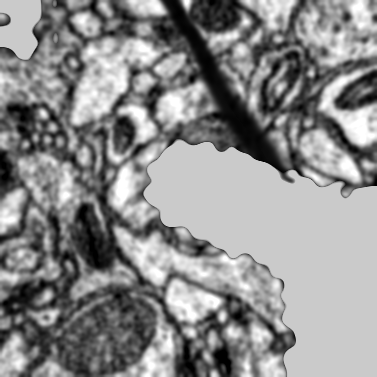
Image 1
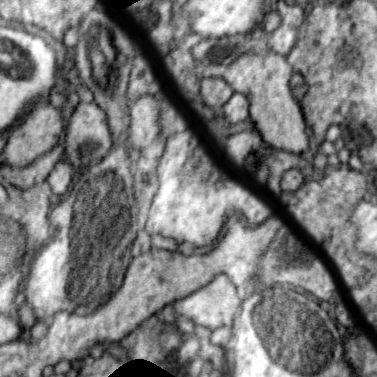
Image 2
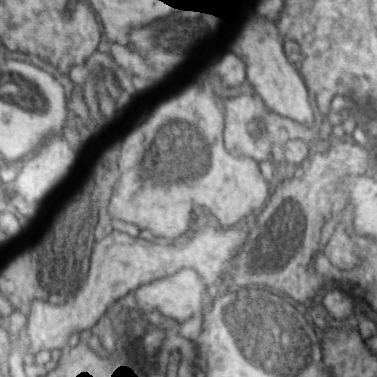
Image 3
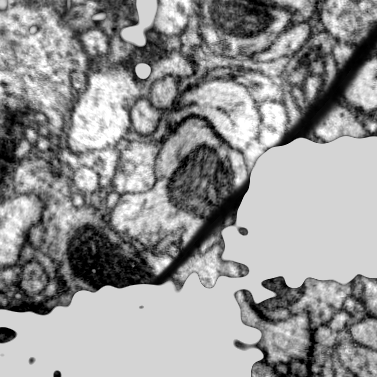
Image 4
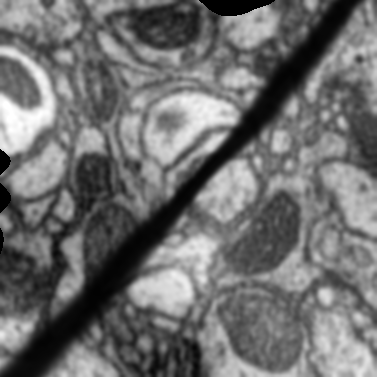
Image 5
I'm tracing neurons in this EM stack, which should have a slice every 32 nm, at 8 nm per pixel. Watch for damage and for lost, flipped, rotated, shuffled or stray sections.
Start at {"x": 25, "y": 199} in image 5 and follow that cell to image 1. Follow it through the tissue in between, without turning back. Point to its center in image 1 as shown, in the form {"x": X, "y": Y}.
{"x": 320, "y": 152}

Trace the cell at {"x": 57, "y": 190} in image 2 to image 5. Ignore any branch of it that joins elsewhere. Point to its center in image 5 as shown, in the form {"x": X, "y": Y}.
{"x": 64, "y": 208}

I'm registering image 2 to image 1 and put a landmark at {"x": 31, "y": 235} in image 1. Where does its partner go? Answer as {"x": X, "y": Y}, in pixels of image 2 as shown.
{"x": 349, "y": 250}

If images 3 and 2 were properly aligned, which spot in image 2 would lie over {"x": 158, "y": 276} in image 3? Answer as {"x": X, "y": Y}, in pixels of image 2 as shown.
{"x": 193, "y": 288}

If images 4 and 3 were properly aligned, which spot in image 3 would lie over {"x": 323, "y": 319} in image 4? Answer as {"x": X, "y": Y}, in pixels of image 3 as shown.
{"x": 18, "y": 307}

